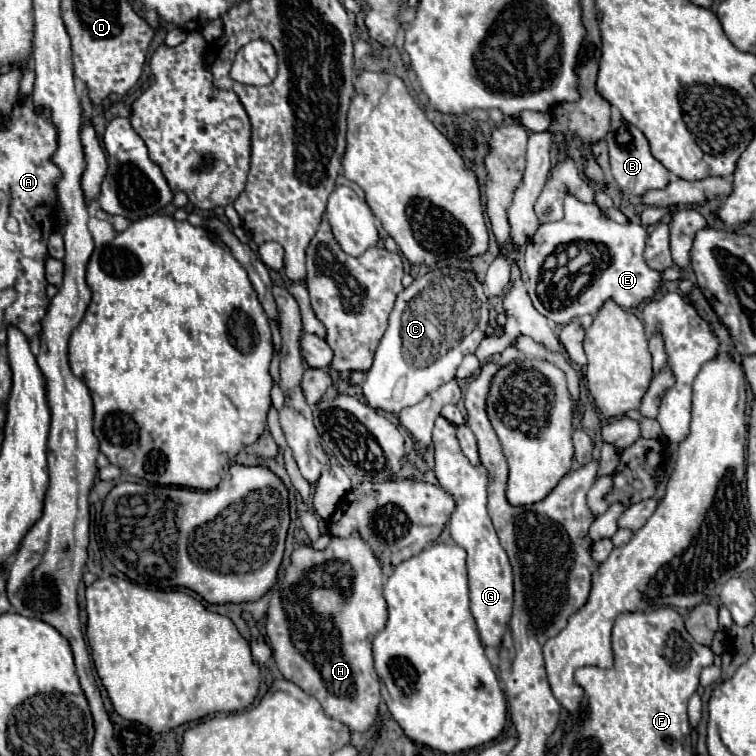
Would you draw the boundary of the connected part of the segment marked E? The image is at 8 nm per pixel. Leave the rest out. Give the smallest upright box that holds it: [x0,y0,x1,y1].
[524,196,662,324]

